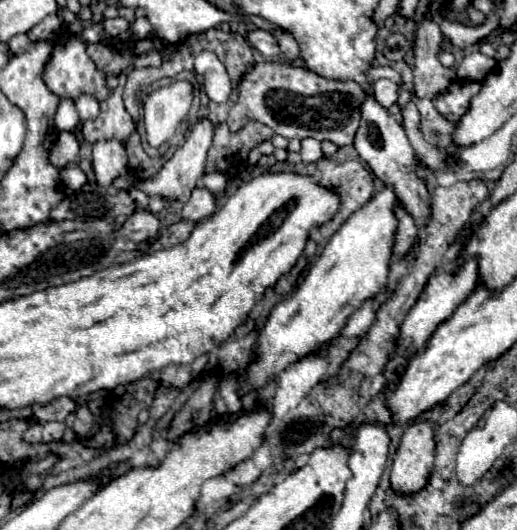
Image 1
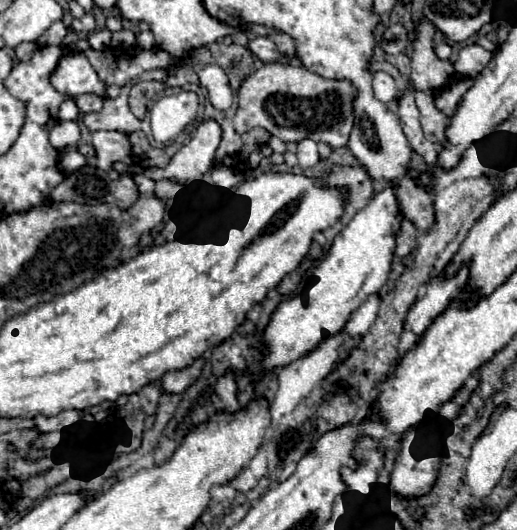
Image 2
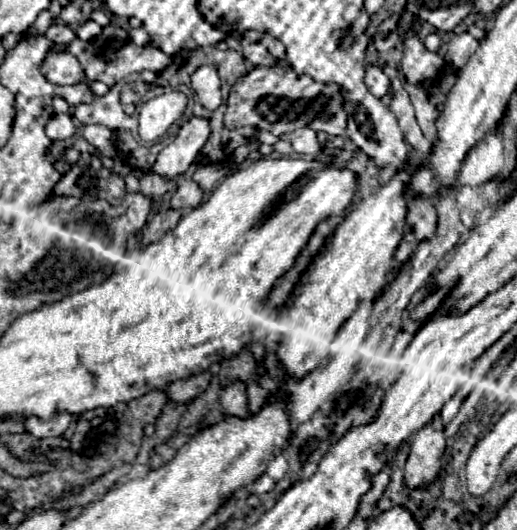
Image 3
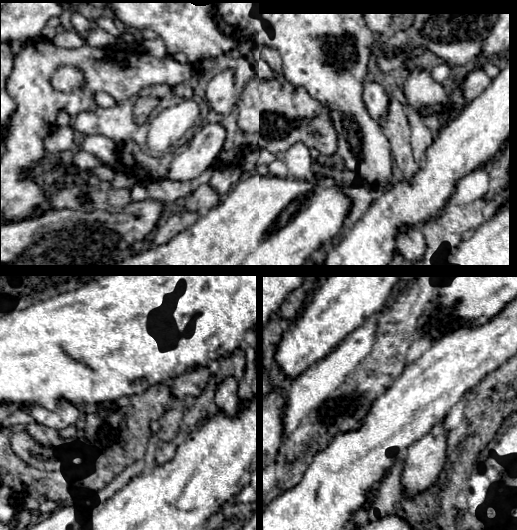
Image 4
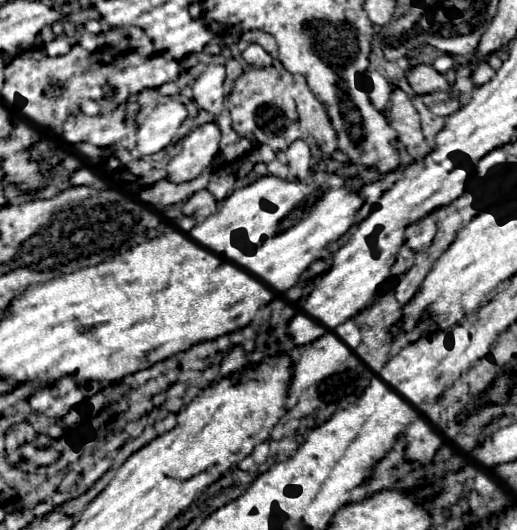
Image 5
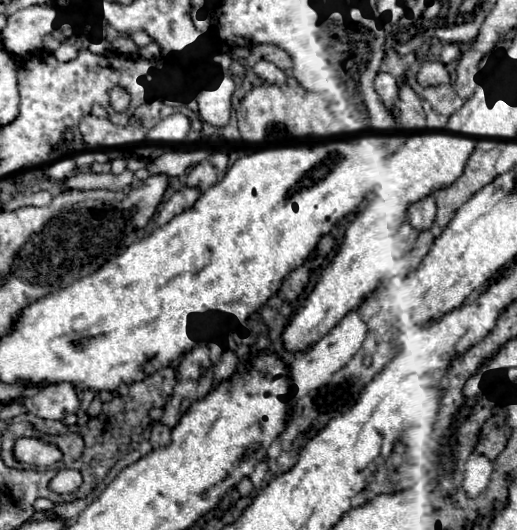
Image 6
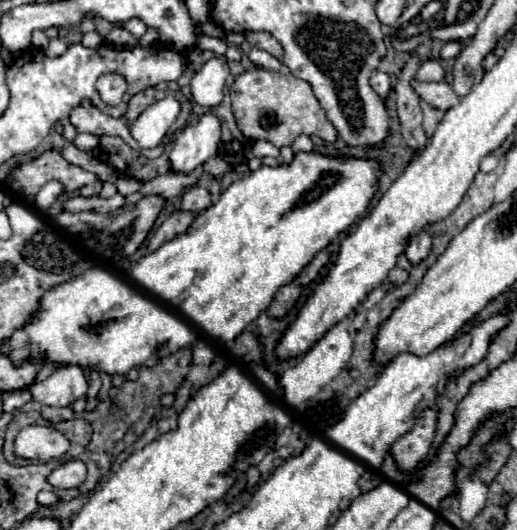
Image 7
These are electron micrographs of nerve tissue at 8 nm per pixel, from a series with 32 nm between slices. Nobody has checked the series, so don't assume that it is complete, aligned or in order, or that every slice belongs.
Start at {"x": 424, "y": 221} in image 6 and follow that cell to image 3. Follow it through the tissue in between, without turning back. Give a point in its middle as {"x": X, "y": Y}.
{"x": 421, "y": 214}

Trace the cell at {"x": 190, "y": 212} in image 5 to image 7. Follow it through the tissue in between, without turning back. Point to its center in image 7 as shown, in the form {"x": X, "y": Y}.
{"x": 196, "y": 199}

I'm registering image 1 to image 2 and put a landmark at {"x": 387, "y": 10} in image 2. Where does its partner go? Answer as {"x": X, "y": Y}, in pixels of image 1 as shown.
{"x": 391, "y": 17}

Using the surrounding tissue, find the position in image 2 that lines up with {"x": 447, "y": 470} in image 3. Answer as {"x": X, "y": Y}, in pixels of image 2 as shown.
{"x": 445, "y": 473}

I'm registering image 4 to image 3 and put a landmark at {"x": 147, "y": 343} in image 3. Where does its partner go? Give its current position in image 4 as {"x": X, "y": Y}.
{"x": 143, "y": 339}

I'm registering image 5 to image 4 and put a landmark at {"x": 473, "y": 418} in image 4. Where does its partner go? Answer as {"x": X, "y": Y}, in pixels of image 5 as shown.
{"x": 451, "y": 422}

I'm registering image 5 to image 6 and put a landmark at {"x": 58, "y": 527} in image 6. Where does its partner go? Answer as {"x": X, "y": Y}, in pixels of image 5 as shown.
{"x": 60, "y": 529}

